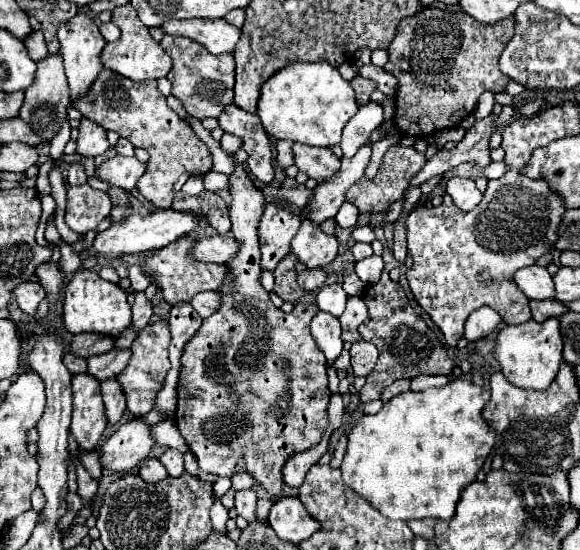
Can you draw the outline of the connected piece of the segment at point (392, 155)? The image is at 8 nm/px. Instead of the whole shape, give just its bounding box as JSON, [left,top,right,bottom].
[347,143,427,213]

